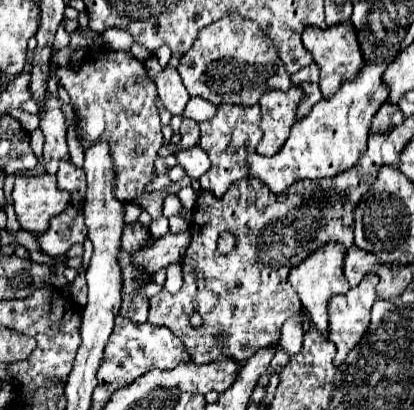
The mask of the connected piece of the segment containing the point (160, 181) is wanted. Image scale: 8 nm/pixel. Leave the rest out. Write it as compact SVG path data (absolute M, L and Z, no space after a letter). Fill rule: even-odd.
M157 175L150 184L147 185L145 193L151 193L153 191L165 191L171 180L168 176Z

